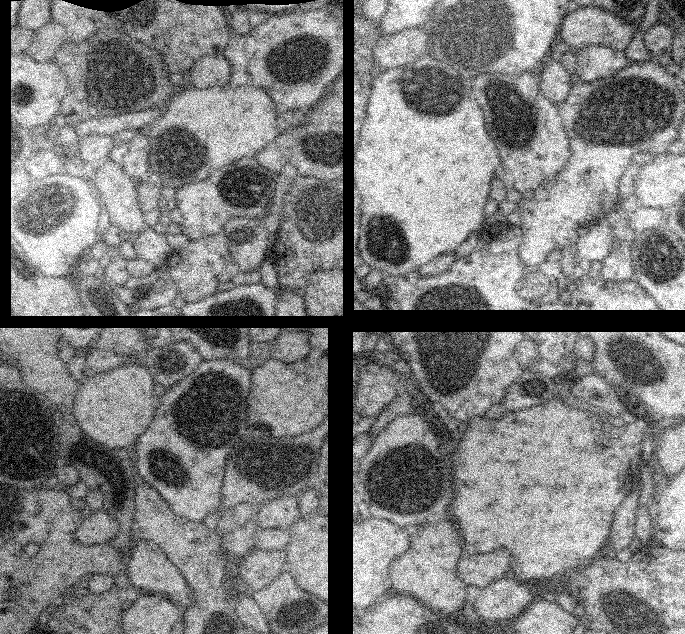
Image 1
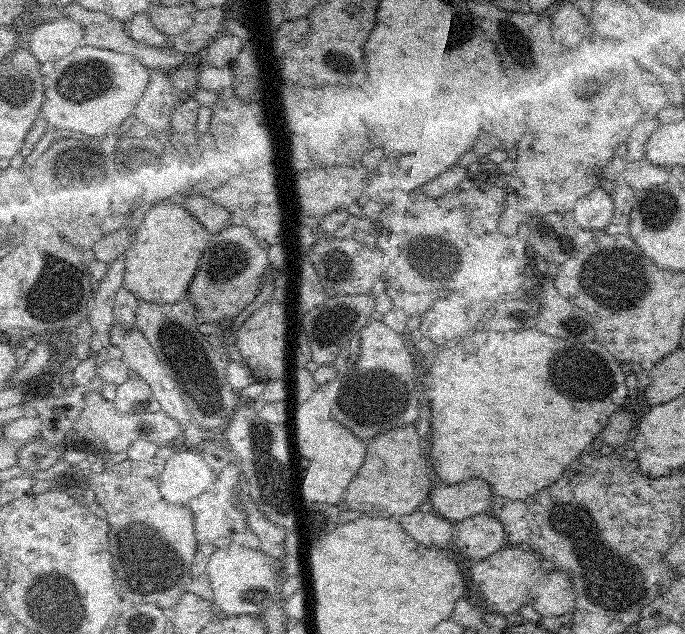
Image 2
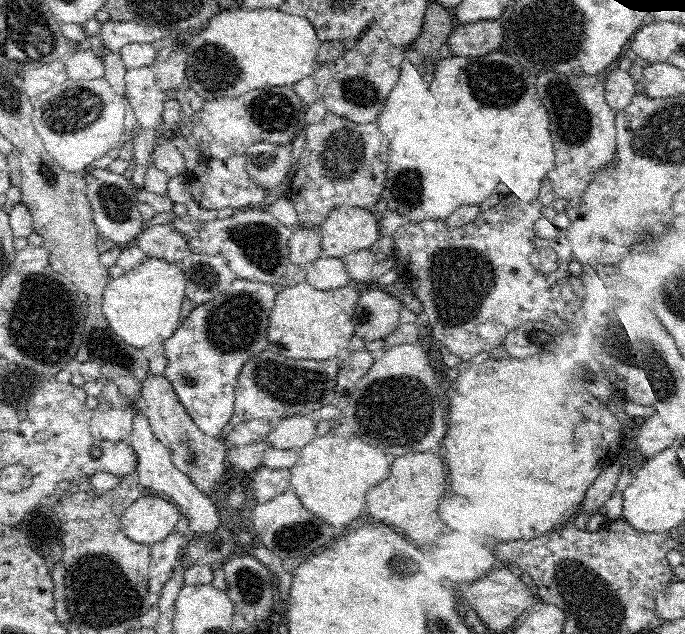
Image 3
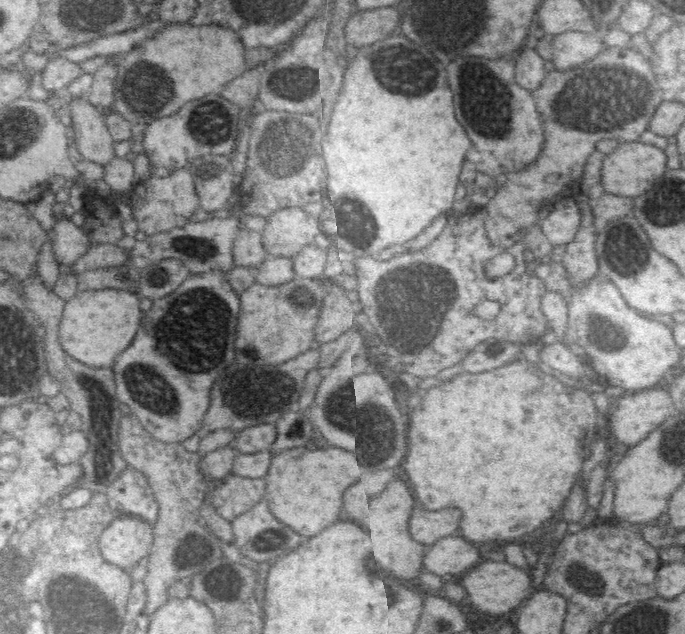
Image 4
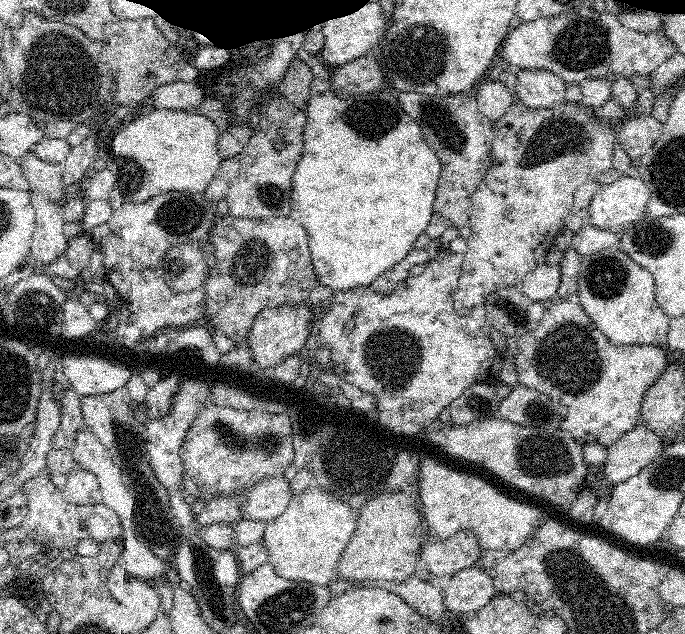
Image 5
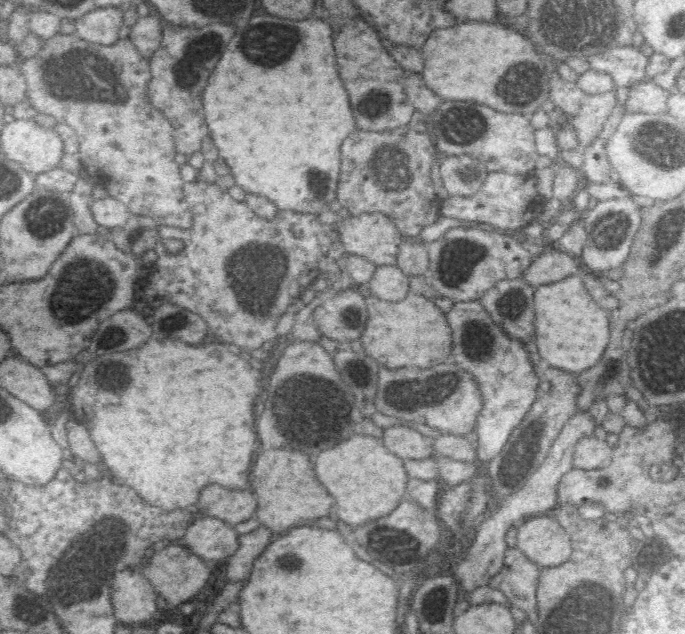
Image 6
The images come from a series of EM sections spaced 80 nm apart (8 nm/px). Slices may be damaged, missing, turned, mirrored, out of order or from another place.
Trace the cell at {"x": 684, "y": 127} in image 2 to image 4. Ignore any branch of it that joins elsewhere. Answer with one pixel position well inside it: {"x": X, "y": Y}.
{"x": 628, "y": 172}

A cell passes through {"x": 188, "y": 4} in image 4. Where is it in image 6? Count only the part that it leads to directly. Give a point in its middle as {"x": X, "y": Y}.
{"x": 463, "y": 8}

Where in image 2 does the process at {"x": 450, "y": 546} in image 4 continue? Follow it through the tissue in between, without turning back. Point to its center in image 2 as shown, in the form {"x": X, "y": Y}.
{"x": 482, "y": 535}

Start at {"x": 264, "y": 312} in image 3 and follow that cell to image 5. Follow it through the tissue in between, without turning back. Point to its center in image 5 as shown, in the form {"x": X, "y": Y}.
{"x": 163, "y": 438}

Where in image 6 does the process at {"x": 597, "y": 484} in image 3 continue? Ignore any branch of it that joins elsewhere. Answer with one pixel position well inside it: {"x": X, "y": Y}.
{"x": 79, "y": 441}

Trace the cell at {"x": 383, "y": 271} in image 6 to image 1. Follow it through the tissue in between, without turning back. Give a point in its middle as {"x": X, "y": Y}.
{"x": 291, "y": 347}

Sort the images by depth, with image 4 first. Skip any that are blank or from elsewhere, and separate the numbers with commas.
4, 1, 3, 6, 5, 2

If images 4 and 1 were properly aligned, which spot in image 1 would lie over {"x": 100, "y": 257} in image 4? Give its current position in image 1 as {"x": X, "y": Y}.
{"x": 109, "y": 341}

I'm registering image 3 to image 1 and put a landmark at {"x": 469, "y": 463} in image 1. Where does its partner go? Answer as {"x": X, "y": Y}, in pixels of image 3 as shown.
{"x": 457, "y": 406}

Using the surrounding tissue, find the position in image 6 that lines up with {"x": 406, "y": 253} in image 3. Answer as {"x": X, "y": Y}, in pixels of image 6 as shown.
{"x": 319, "y": 256}

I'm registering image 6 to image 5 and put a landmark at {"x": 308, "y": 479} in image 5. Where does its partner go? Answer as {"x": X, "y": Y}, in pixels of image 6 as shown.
{"x": 358, "y": 422}

